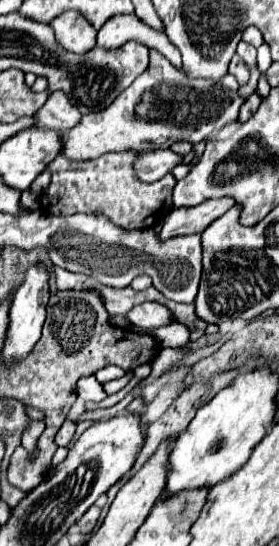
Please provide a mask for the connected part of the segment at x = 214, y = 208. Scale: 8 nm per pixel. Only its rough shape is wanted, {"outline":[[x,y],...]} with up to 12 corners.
{"outline":[[233,197],[203,201],[165,215],[159,237],[201,233]]}

